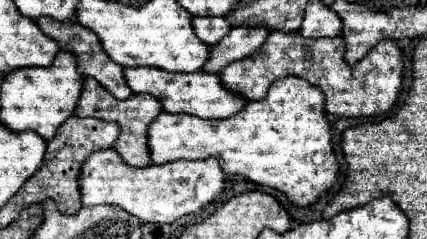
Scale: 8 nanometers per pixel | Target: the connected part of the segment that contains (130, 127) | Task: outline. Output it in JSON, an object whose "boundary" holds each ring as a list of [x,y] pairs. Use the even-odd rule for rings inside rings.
{"boundary":[[[83,79],[83,91],[75,105],[77,117],[97,117],[103,121],[113,121],[121,127],[121,133],[113,145],[113,149],[121,155],[123,163],[129,167],[147,167],[149,165],[149,151],[147,151],[147,127],[155,119],[155,115],[161,113],[161,103],[157,103],[151,95],[131,95],[125,101],[113,99],[109,91],[101,89],[101,85],[95,79]]]}

